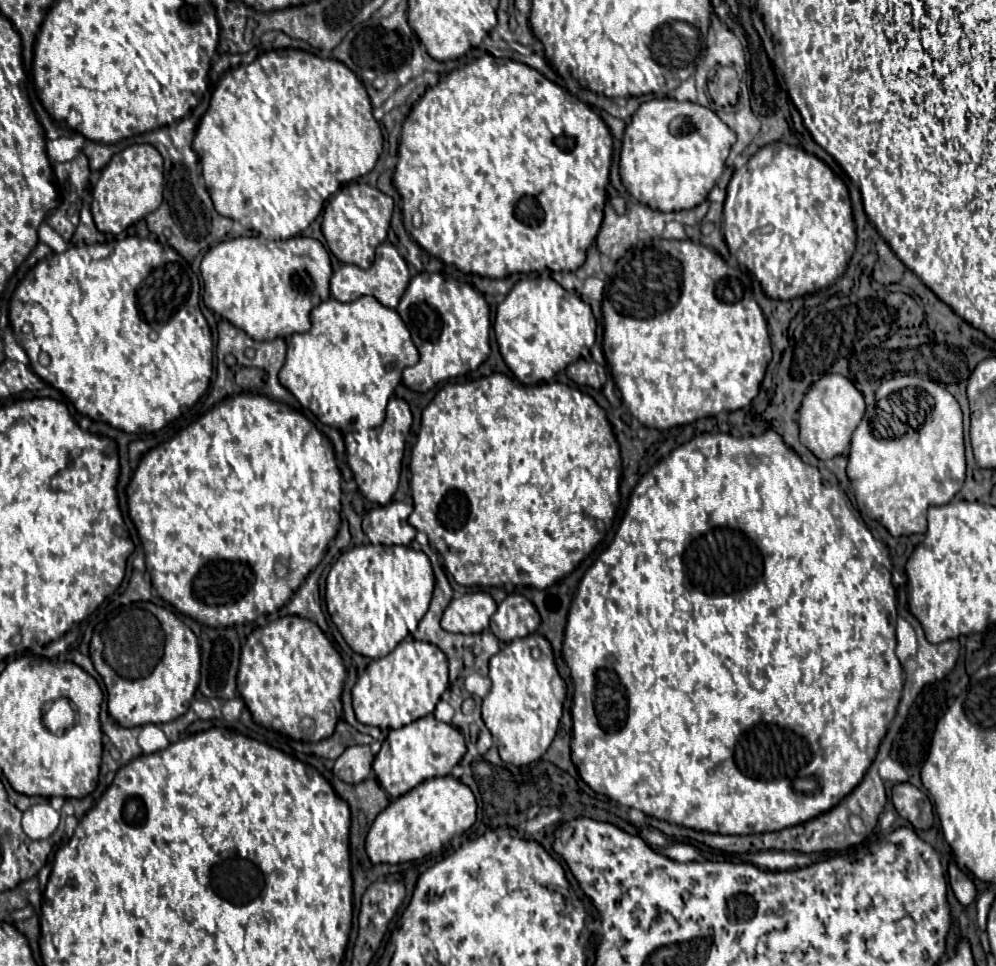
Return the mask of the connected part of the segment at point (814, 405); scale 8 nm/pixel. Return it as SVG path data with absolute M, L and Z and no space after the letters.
M824 374L810 390L806 390L806 398L798 410L798 426L800 426L800 442L820 460L830 460L842 454L850 446L850 438L862 420L866 410L862 392L842 374Z

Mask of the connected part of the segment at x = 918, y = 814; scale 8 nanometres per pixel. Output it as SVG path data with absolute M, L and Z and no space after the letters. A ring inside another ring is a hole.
M902 782L892 788L892 802L896 812L902 818L910 820L916 830L928 830L932 826L934 822L932 804L928 796L910 782Z

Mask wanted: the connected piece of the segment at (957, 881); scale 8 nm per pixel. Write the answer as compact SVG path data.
M954 864L950 866L948 876L950 876L950 886L952 886L958 902L962 906L970 906L972 900L976 898L976 886L974 886L974 882L966 874L962 874Z

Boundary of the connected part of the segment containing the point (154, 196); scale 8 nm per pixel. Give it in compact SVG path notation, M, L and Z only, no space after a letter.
M134 144L114 154L100 172L100 180L92 190L92 218L100 232L120 234L130 224L142 220L162 204L162 156L150 144Z

